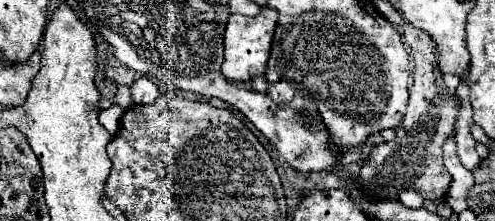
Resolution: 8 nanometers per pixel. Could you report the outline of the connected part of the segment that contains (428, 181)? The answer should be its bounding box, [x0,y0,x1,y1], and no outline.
[359,24,461,200]

